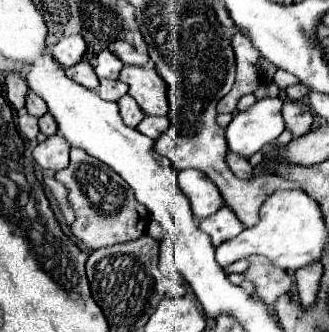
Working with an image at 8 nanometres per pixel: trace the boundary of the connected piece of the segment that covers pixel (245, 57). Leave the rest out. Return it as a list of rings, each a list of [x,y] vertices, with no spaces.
[[[237,33],[231,37],[231,45],[235,51],[235,61],[237,61],[237,79],[233,89],[217,103],[217,113],[233,113],[237,107],[237,101],[243,95],[255,93],[255,89],[265,83],[265,79],[261,79],[257,69],[259,53],[257,49],[253,49],[251,41],[243,37],[241,33]]]

